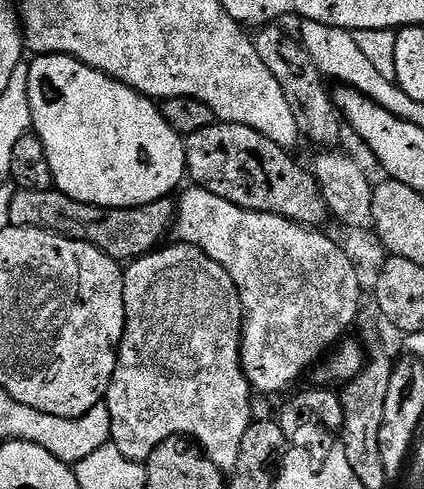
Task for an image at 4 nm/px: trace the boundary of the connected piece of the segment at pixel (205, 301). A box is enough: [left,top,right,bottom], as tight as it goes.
[105,242,253,472]

